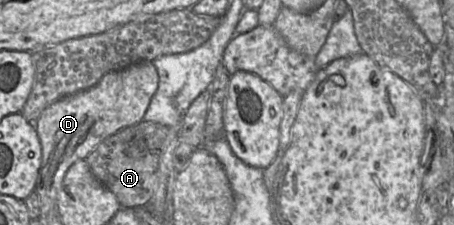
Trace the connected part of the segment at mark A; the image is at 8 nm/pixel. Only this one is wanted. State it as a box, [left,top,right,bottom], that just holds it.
[86,120,169,207]

